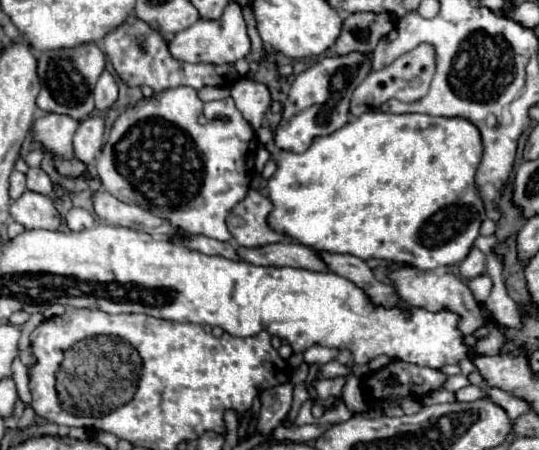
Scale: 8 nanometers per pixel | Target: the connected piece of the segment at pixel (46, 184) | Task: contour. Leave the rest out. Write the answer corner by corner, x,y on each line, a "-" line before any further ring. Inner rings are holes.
33,167
27,171
27,189
41,193
41,195
51,195
53,193
53,183
47,177
47,173
39,167

